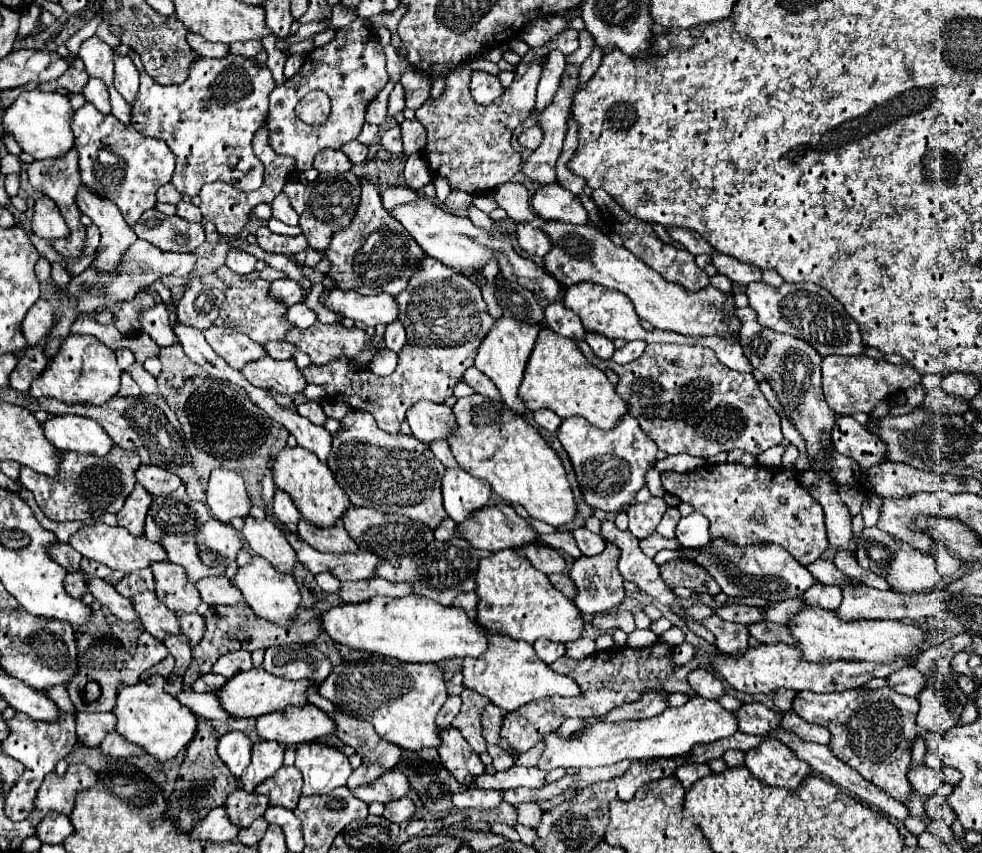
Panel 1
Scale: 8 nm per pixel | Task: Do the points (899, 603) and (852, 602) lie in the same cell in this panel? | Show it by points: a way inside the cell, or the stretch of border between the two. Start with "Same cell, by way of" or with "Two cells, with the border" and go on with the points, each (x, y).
Same cell, by way of (875, 596)

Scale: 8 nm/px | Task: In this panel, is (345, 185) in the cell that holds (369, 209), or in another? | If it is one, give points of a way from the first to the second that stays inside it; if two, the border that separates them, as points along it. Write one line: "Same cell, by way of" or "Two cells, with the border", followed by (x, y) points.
Two cells, with the border (323, 253), (330, 245), (334, 234), (345, 230), (353, 222), (360, 203), (361, 179)

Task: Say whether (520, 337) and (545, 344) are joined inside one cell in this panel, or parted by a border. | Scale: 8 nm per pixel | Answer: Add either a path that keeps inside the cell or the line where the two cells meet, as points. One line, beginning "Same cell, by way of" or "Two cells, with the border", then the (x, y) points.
Two cells, with the border (527, 409), (524, 399), (520, 398), (518, 394), (518, 390), (524, 379), (526, 364), (528, 364), (532, 350), (534, 350), (540, 328)

